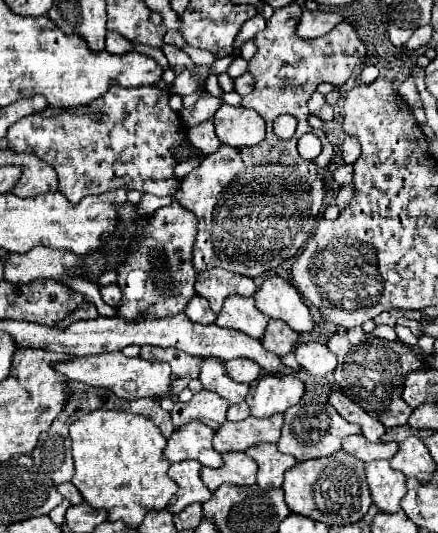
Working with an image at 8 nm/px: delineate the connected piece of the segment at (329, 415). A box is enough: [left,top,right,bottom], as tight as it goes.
[277,384,361,462]

